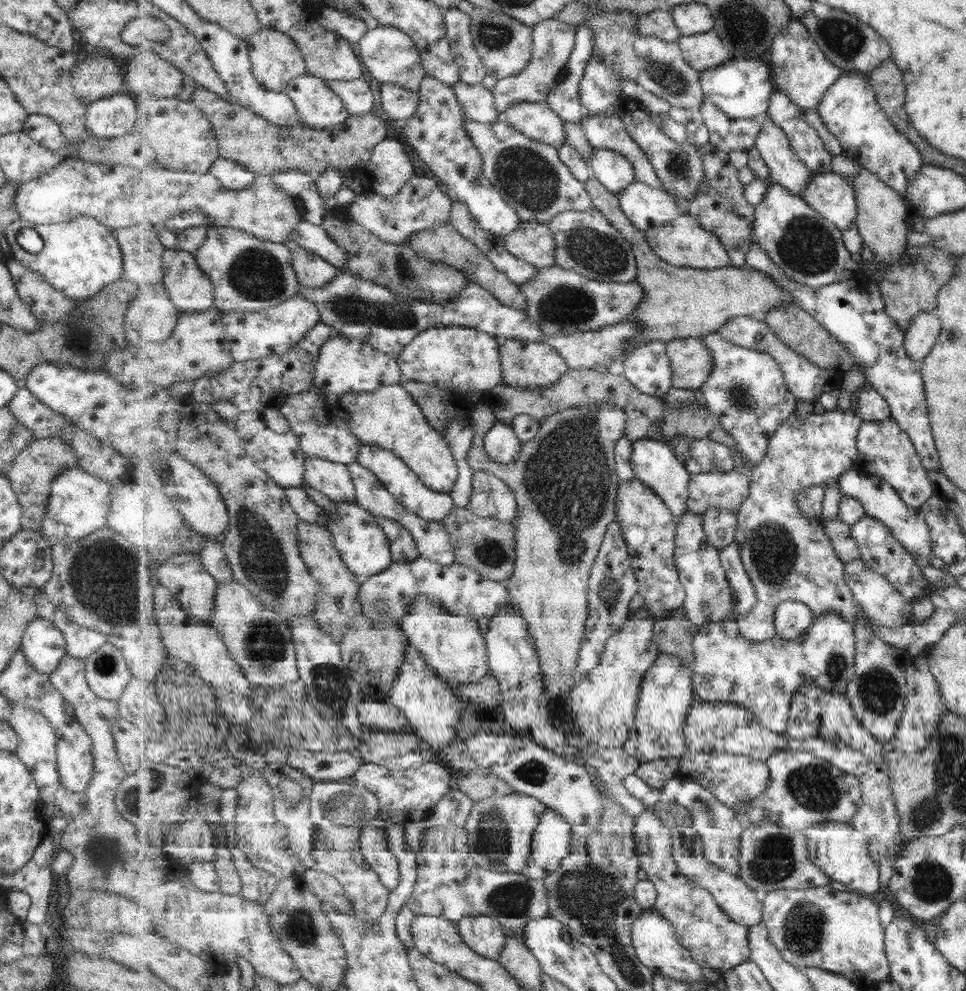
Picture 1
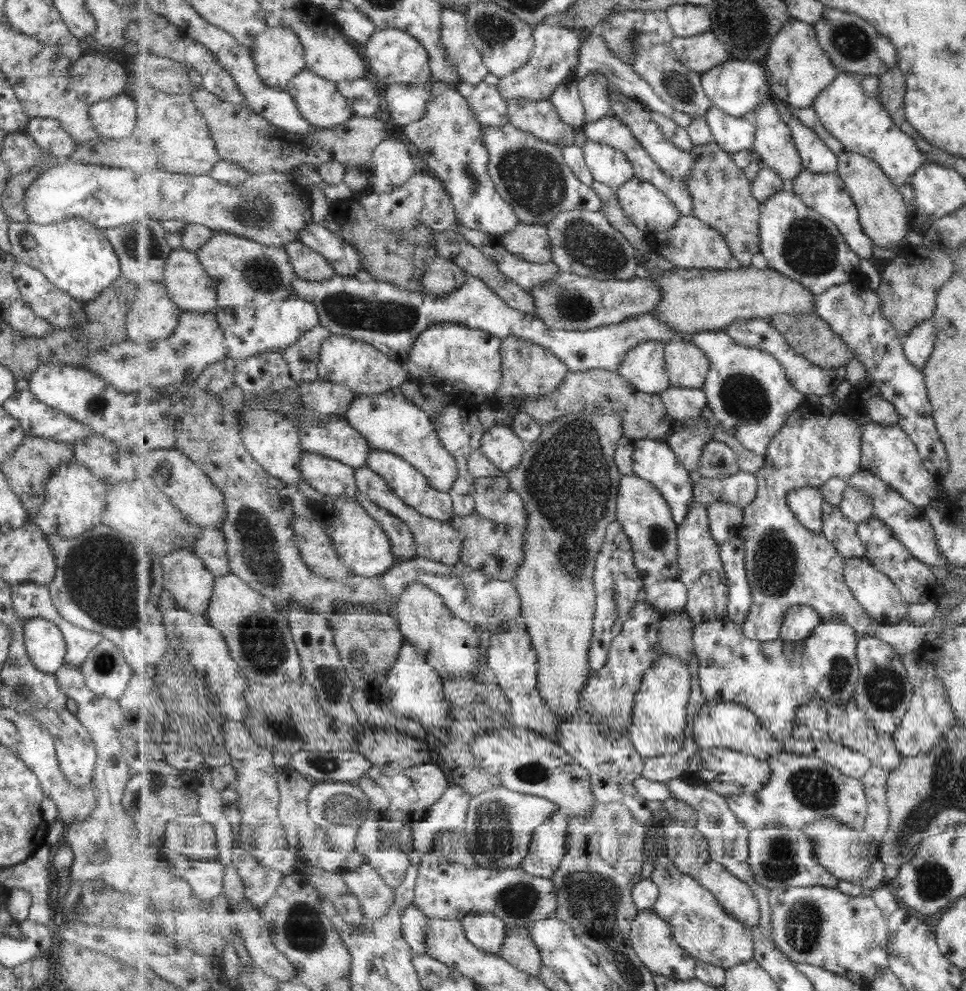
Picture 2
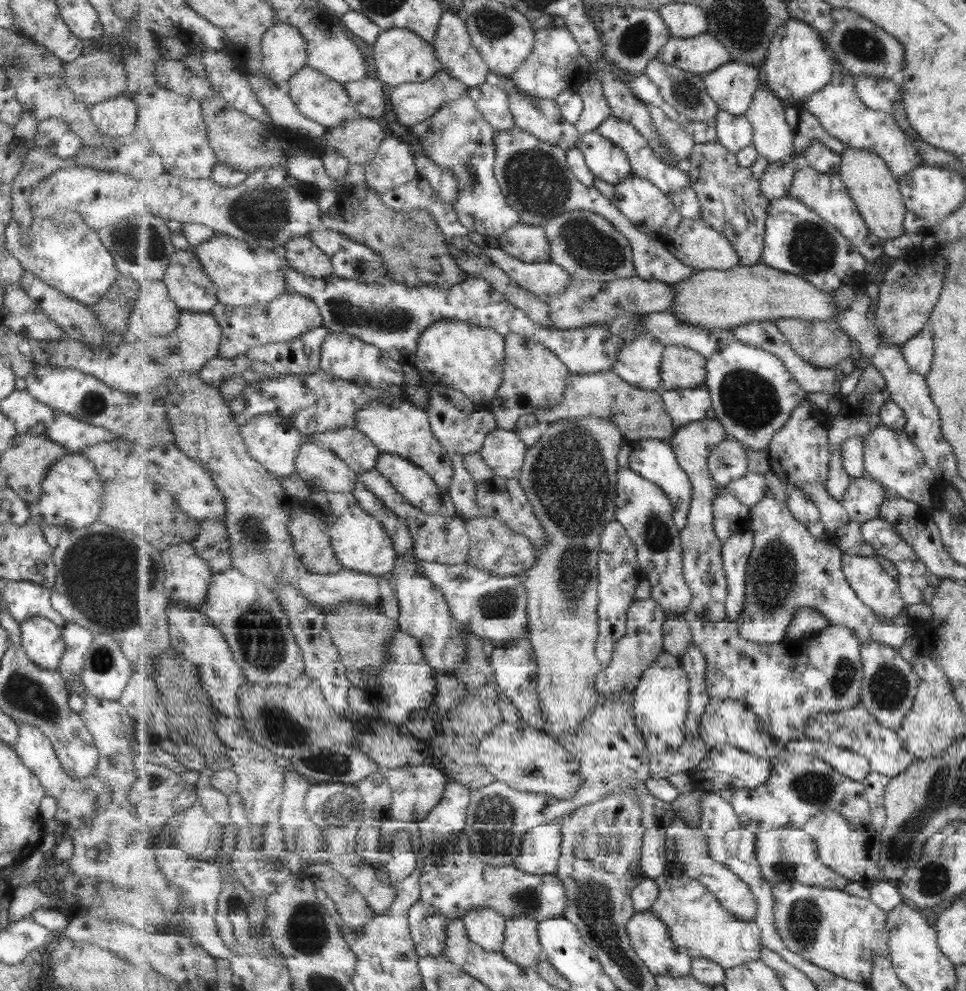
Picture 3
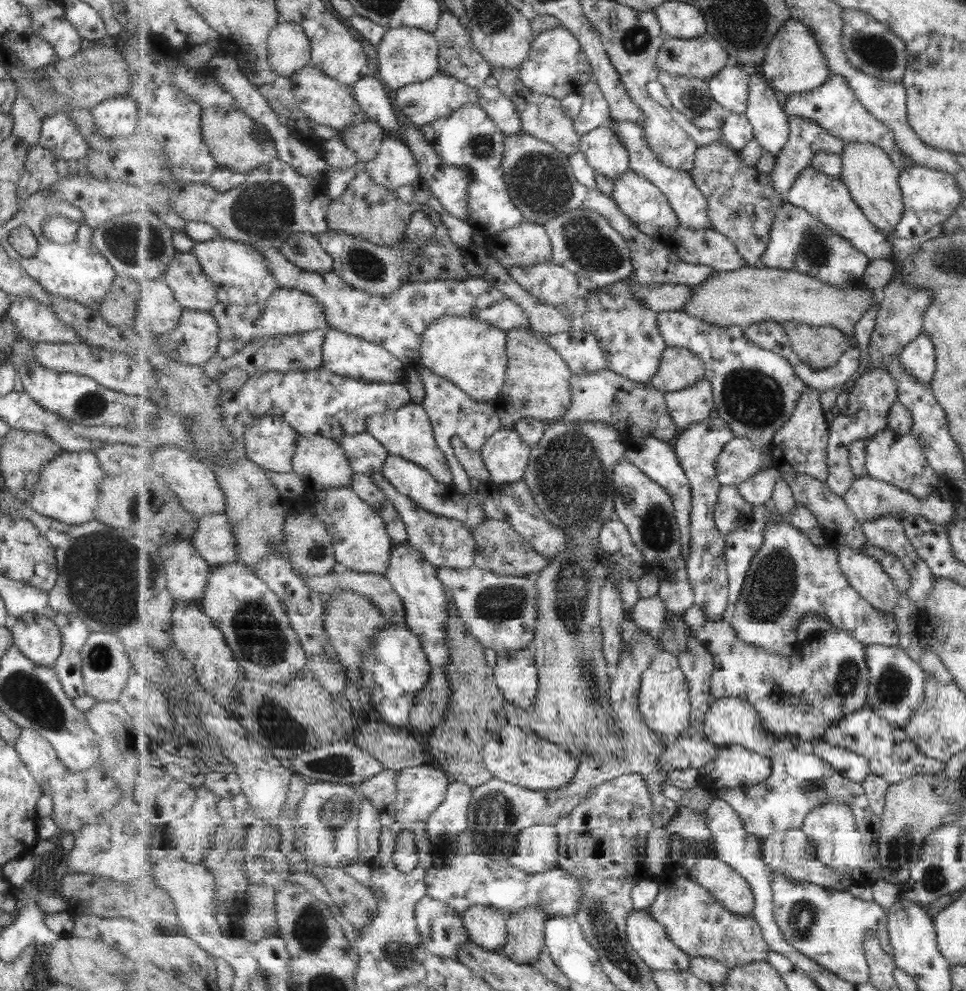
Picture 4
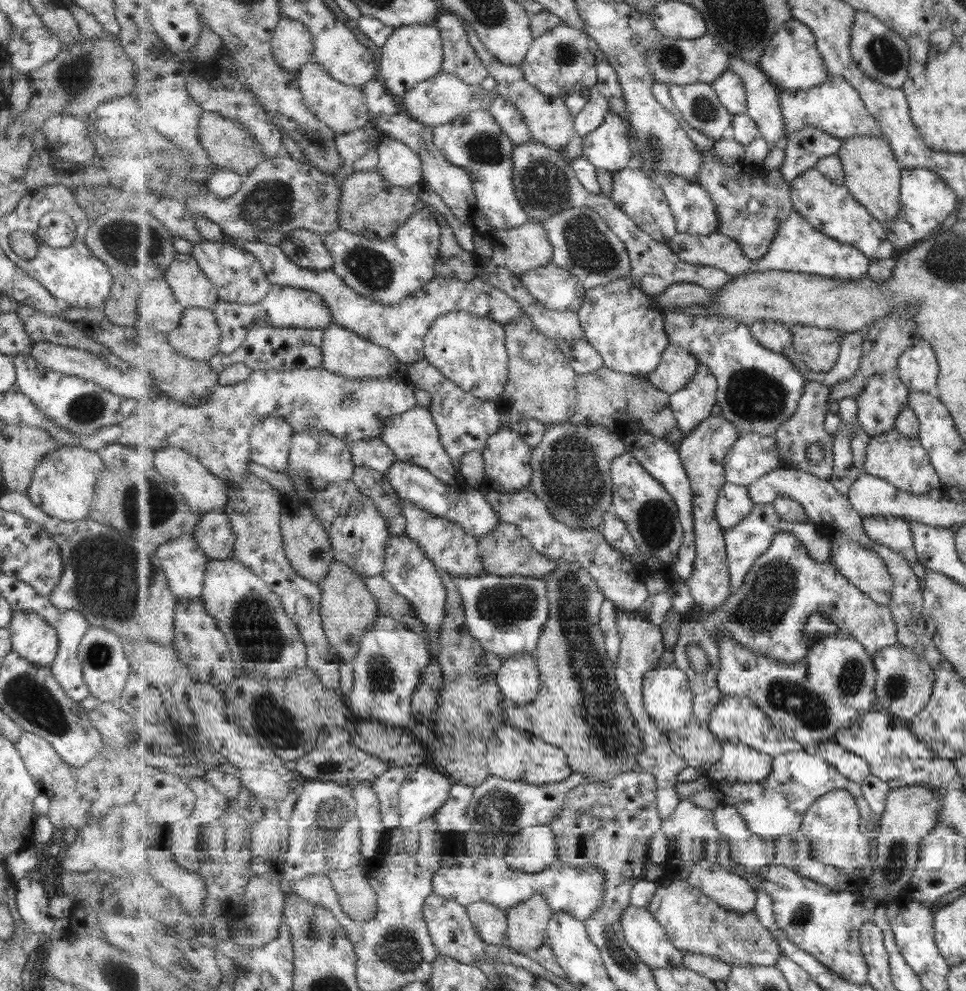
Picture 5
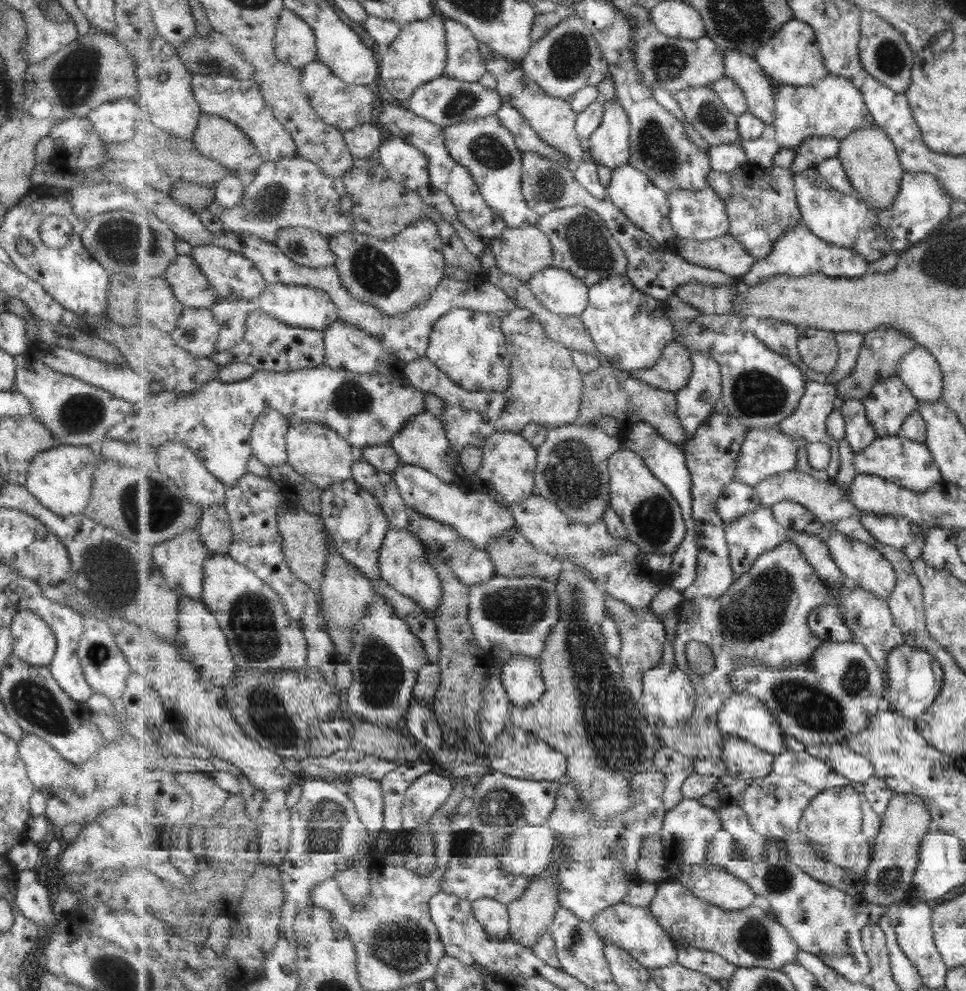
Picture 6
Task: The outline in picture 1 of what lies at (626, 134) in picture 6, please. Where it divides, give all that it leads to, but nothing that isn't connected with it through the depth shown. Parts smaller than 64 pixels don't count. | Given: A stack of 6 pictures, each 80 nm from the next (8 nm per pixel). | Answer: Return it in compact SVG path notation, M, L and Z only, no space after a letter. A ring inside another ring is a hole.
M594 148L589 164L593 167L595 178L599 179L603 186L611 192L619 194L625 190L632 182L636 181L636 168L632 161L627 160L623 154L606 148Z

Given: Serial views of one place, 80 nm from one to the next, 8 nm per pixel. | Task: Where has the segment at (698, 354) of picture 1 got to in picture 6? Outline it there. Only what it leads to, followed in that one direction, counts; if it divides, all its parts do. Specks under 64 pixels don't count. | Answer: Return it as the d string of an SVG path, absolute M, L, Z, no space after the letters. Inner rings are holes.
M674 341L664 349L653 368L630 373L655 388L676 393L689 384L693 369L694 362L689 350Z

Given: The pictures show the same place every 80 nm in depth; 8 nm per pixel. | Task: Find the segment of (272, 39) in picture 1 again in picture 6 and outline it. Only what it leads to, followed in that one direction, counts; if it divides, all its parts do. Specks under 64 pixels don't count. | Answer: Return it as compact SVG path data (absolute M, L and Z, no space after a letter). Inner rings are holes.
M287 8L281 13L277 27L276 55L281 61L301 70L318 58L312 25Z

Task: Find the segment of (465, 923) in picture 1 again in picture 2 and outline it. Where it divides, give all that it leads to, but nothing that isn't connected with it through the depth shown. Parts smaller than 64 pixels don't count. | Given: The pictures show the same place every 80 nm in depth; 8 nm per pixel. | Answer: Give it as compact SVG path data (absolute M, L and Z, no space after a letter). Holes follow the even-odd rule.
M492 913L469 914L462 918L468 939L477 948L497 955L501 952L505 940L506 922Z

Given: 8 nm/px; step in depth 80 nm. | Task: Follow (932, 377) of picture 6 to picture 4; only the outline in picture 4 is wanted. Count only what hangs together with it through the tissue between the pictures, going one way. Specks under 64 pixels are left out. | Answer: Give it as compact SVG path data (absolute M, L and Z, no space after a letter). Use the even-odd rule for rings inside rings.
M922 333L917 340L909 343L899 357L911 376L923 384L931 383L931 374L935 366L933 366L933 346L927 333Z

